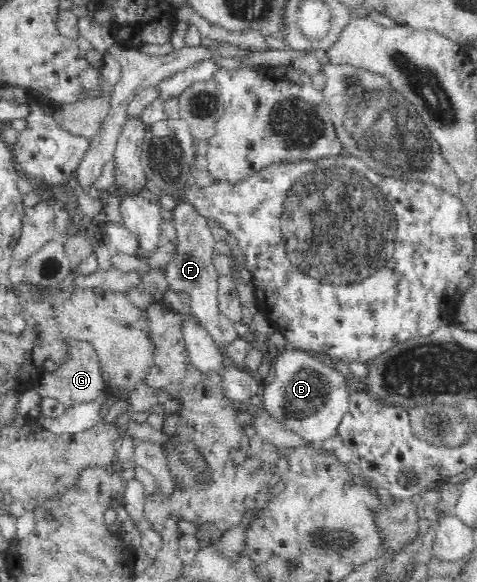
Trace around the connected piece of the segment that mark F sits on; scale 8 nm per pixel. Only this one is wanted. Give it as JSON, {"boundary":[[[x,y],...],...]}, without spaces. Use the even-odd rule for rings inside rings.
{"boundary":[[[179,205],[174,209],[171,224],[177,238],[176,250],[168,266],[165,267],[165,274],[170,289],[188,291],[192,295],[192,305],[190,305],[188,313],[194,313],[198,316],[201,328],[206,328],[215,344],[223,350],[234,343],[237,332],[234,329],[234,323],[222,315],[217,308],[218,292],[216,289],[218,289],[219,276],[211,261],[216,252],[214,248],[216,241],[212,237],[207,222],[208,219],[195,215],[194,208],[190,205]]]}

